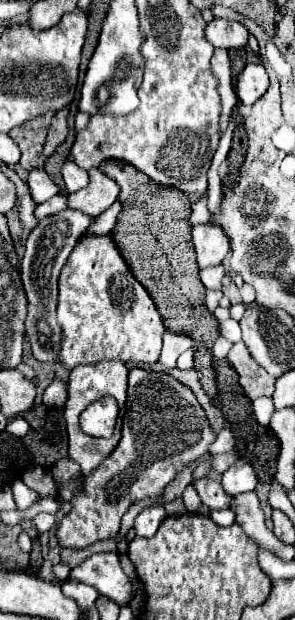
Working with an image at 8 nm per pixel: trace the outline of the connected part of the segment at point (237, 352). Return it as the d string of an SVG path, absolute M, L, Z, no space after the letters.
M234 343L230 353L228 353L228 363L236 369L236 373L240 375L240 385L246 391L246 395L250 399L258 399L258 397L272 397L274 393L274 377L270 377L256 361L254 357L250 357L246 345Z

